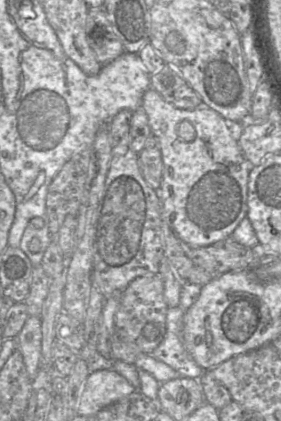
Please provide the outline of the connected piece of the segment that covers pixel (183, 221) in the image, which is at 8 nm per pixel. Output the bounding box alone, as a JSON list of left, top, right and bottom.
[141,89,254,248]

